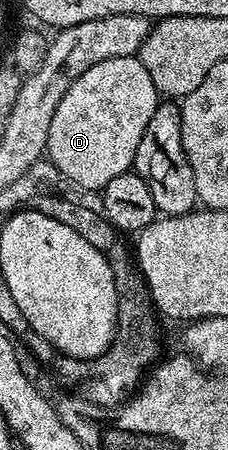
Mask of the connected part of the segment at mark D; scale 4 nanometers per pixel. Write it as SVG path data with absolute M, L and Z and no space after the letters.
M137 56L96 62L96 66L92 66L92 70L84 70L84 74L68 86L64 98L60 98L56 114L52 114L52 126L48 126L45 155L79 189L101 193L112 178L120 178L120 174L133 169L136 146L140 146L140 138L144 138L144 129L148 127L152 114L156 114L159 103L160 93Z

